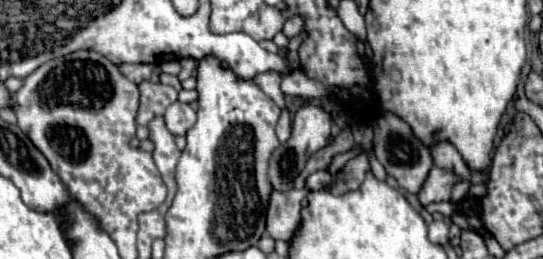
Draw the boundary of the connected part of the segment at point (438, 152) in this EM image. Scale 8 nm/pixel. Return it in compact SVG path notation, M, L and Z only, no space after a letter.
M443 140L443 142L437 142L437 144L431 146L431 154L435 156L435 164L437 164L437 166L441 166L441 168L451 168L453 172L459 172L459 176L463 176L463 184L459 184L459 188L455 188L455 192L453 192L453 196L451 196L451 202L453 202L453 204L461 202L463 194L465 194L467 188L469 188L471 174L469 174L469 168L467 168L465 160L463 160L461 154L459 154L459 150L457 150L451 142Z

